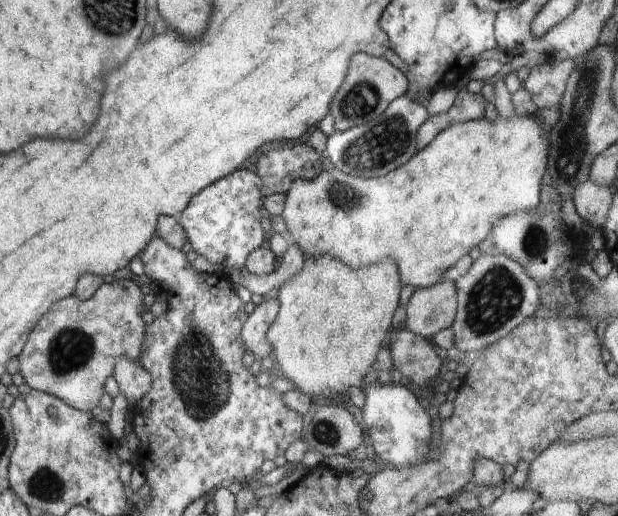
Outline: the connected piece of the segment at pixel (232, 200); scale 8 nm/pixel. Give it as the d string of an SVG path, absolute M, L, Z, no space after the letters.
M240 168L196 193L178 216L178 223L184 229L192 249L210 263L223 266L223 272L229 269L242 272L250 253L267 244L260 225L260 206L263 204L260 189L260 176L246 168Z

